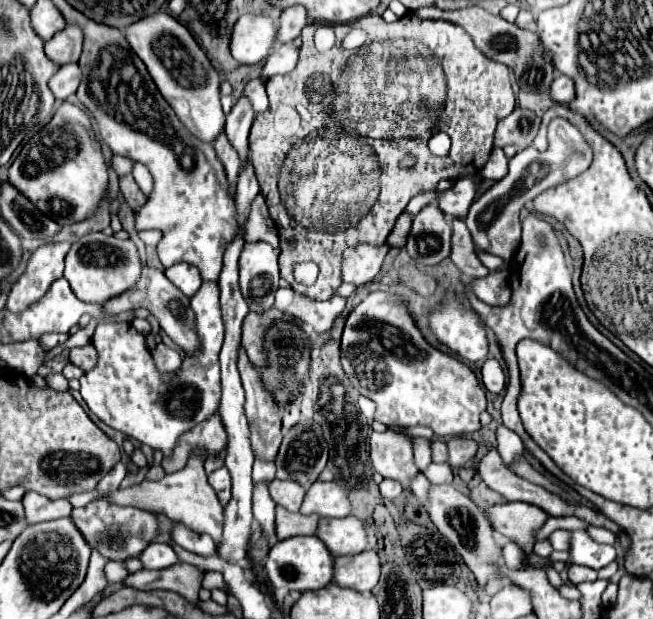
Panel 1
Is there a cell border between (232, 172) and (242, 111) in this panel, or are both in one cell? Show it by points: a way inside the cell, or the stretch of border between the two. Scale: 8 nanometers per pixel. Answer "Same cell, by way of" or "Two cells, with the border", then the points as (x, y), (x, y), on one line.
Two cells, with the border (224, 130), (227, 134), (227, 137), (229, 138), (229, 141), (231, 142), (231, 145), (233, 145), (233, 147), (237, 150), (239, 157), (243, 160)

